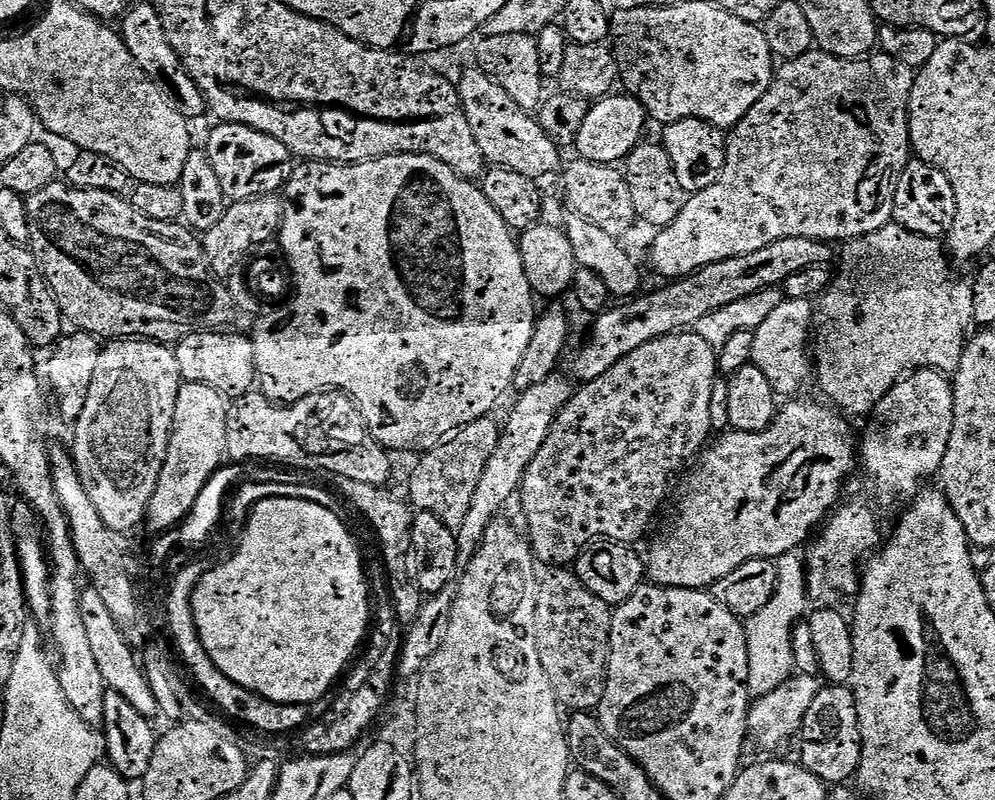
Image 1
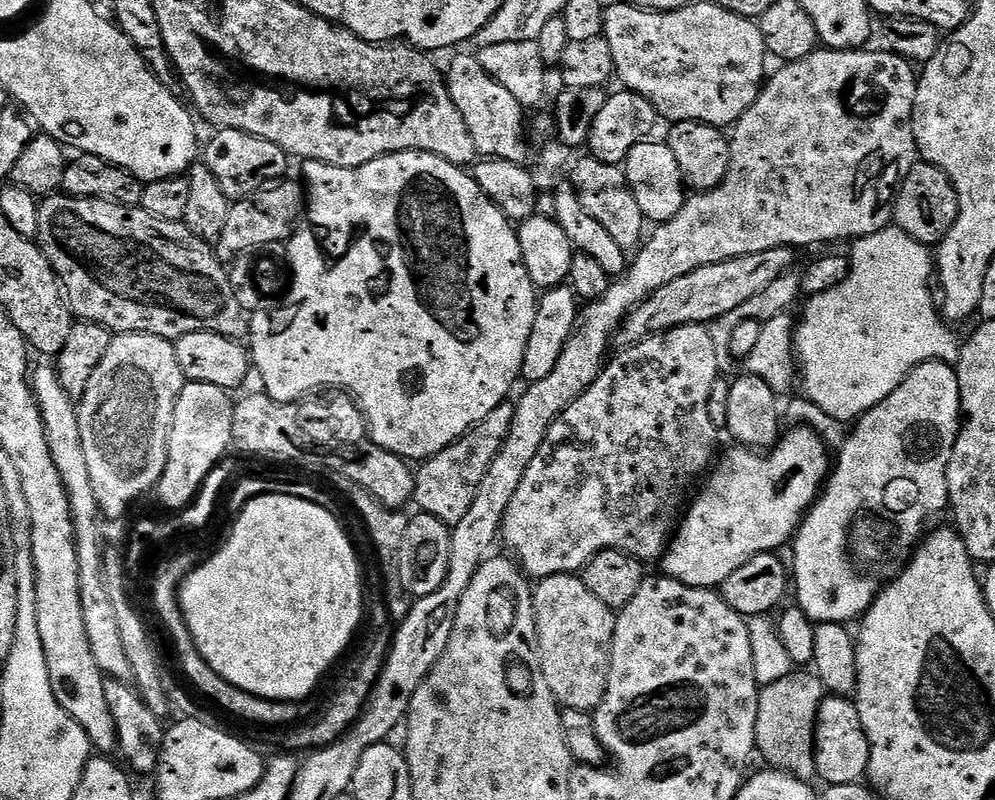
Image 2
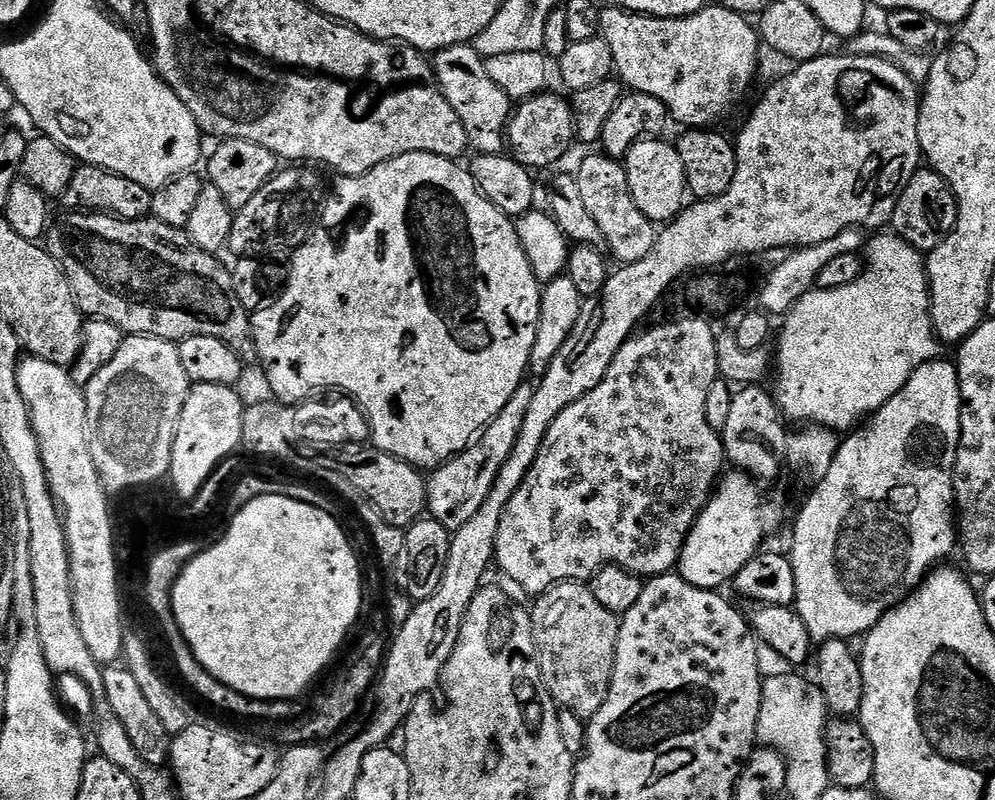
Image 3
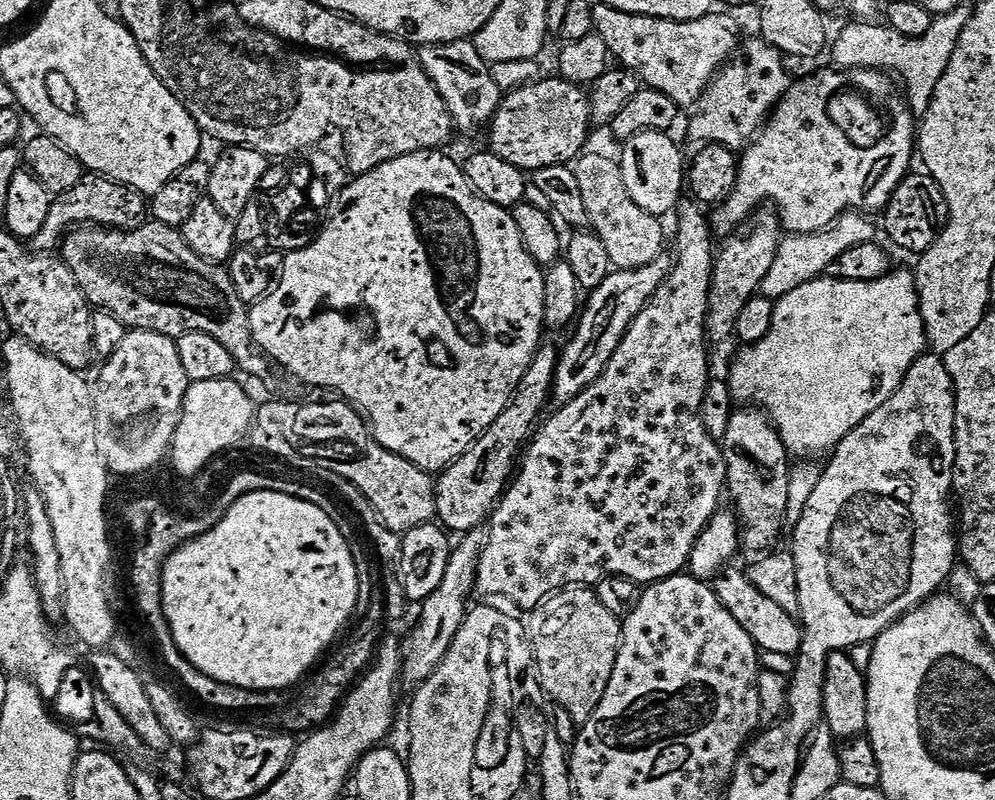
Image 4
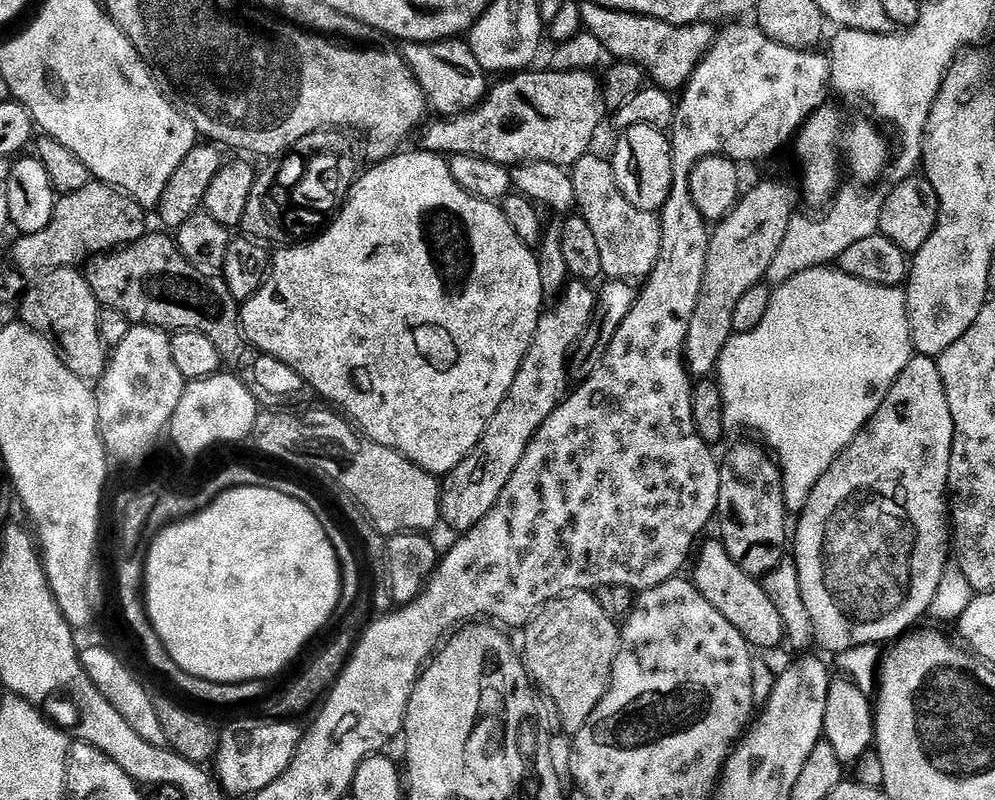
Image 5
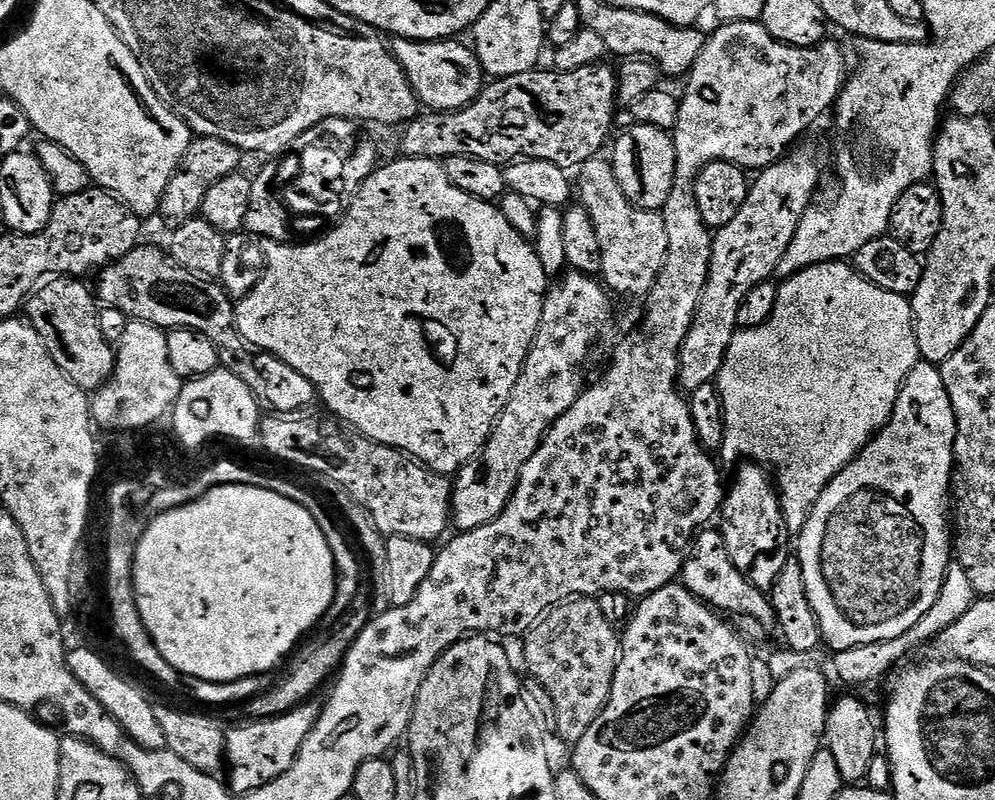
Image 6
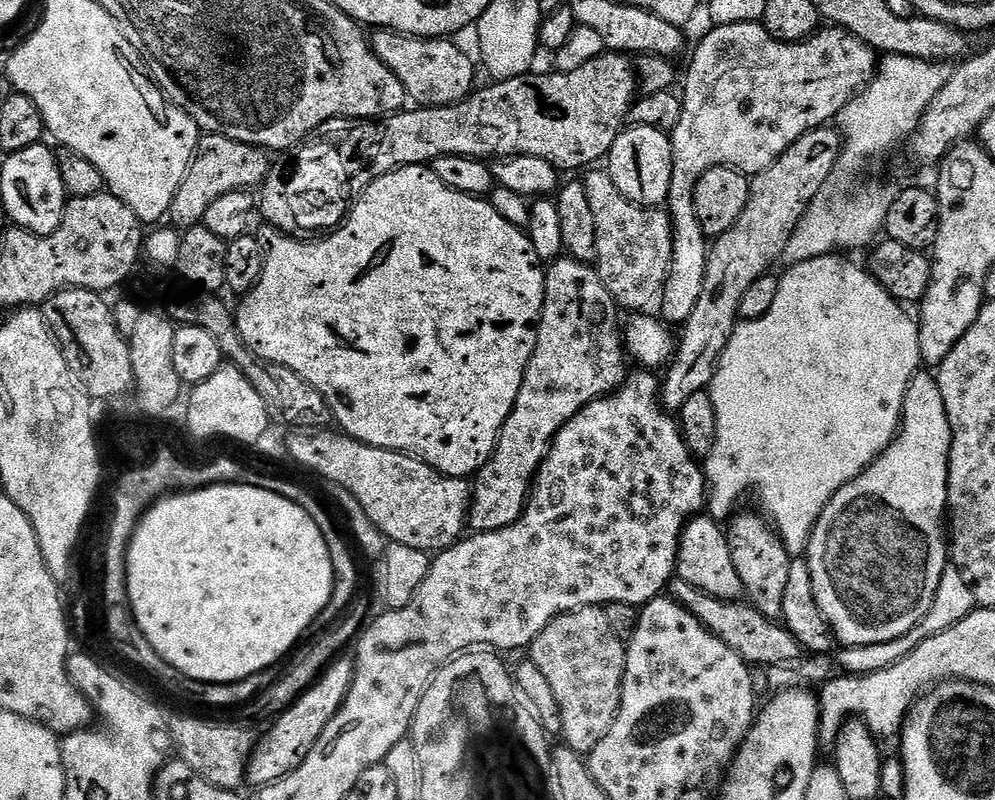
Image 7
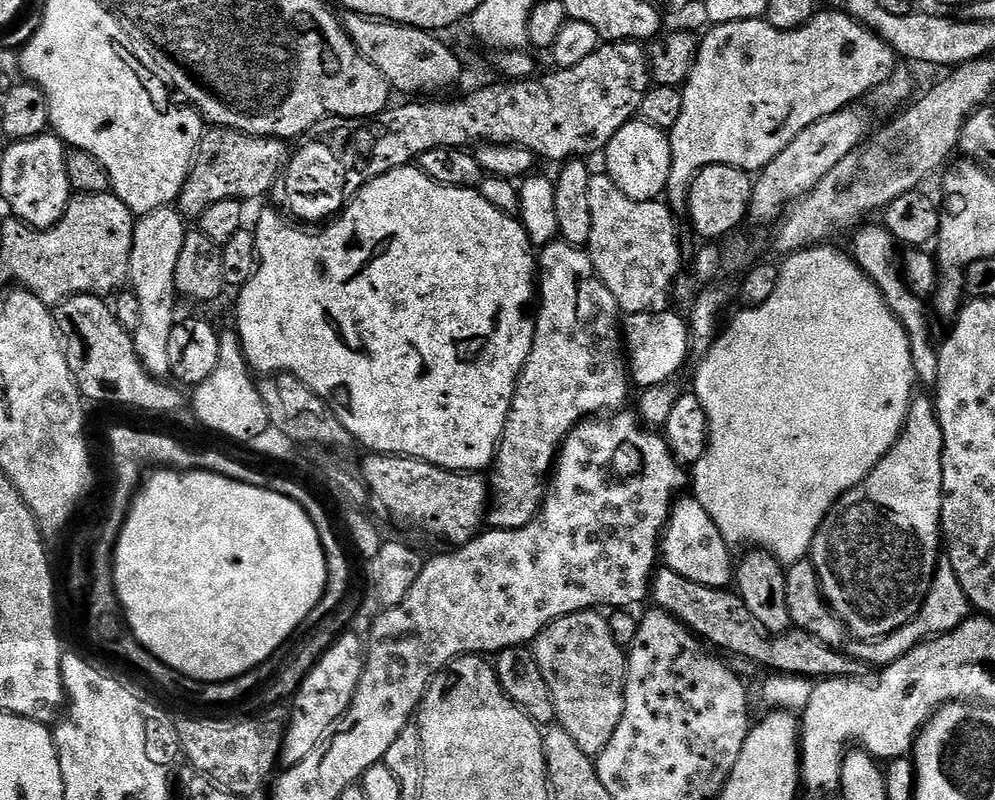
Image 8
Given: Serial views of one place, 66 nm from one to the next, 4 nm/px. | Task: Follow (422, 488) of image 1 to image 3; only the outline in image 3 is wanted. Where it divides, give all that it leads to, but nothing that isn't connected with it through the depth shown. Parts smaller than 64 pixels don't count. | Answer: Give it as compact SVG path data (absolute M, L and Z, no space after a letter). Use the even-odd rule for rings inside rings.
M525 382L514 390L514 398L506 402L506 406L494 417L484 431L469 444L468 449L440 465L427 477L428 507L427 515L437 520L443 528L455 530L466 526L474 514L486 502L486 494L494 486L494 478L498 478L498 470L502 470L502 462L510 458L510 450L514 450L514 442L518 442L518 430L522 430L522 421L526 419L526 410L530 410L532 393L531 383Z

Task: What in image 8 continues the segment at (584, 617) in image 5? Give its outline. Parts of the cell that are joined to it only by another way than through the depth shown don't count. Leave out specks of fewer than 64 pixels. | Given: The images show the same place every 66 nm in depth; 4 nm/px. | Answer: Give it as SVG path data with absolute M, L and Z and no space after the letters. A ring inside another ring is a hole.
M589 610L552 620L532 641L530 651L552 695L555 723L574 738L582 754L601 756L622 722L628 673L628 657L610 634L608 616Z

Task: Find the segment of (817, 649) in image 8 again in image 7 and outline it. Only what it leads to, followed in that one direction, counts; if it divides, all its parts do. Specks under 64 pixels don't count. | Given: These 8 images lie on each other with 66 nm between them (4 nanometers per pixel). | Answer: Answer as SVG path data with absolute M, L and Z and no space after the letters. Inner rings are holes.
M679 578L673 579L670 595L683 608L690 610L690 614L694 614L694 618L698 618L698 622L702 622L706 630L722 638L722 642L726 642L726 646L737 652L749 666L764 664L765 669L770 669L779 664L801 659L802 649L794 634L790 634L790 630L784 627L783 623L768 620L757 608L753 608L747 602L714 598L698 590L698 586L690 586L690 582Z

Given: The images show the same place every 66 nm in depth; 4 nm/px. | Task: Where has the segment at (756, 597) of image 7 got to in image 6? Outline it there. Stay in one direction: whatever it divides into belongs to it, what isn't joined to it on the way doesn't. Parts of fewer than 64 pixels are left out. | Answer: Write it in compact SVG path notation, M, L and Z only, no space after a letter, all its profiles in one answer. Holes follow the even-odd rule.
M744 462L736 470L736 477L733 478L732 485L727 485L720 506L718 530L726 542L730 562L734 562L736 569L755 588L770 590L774 582L778 582L778 574L782 574L790 559L790 533L788 524L784 521L780 493L774 483L773 473L763 463Z

